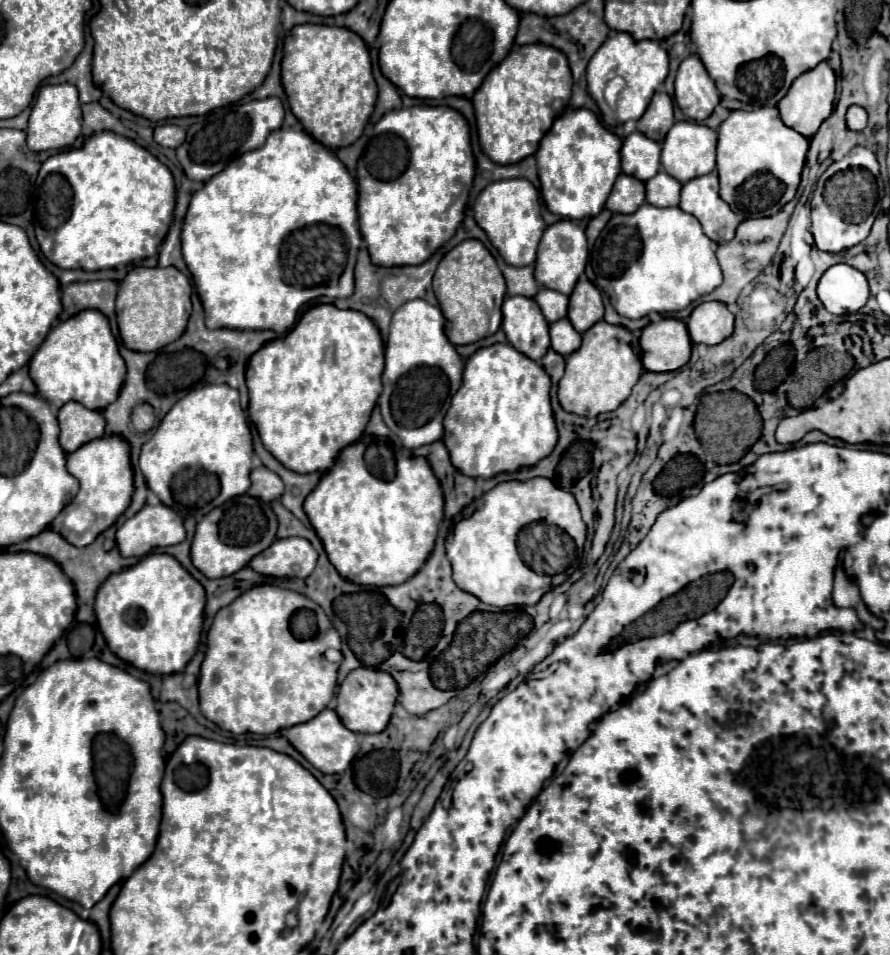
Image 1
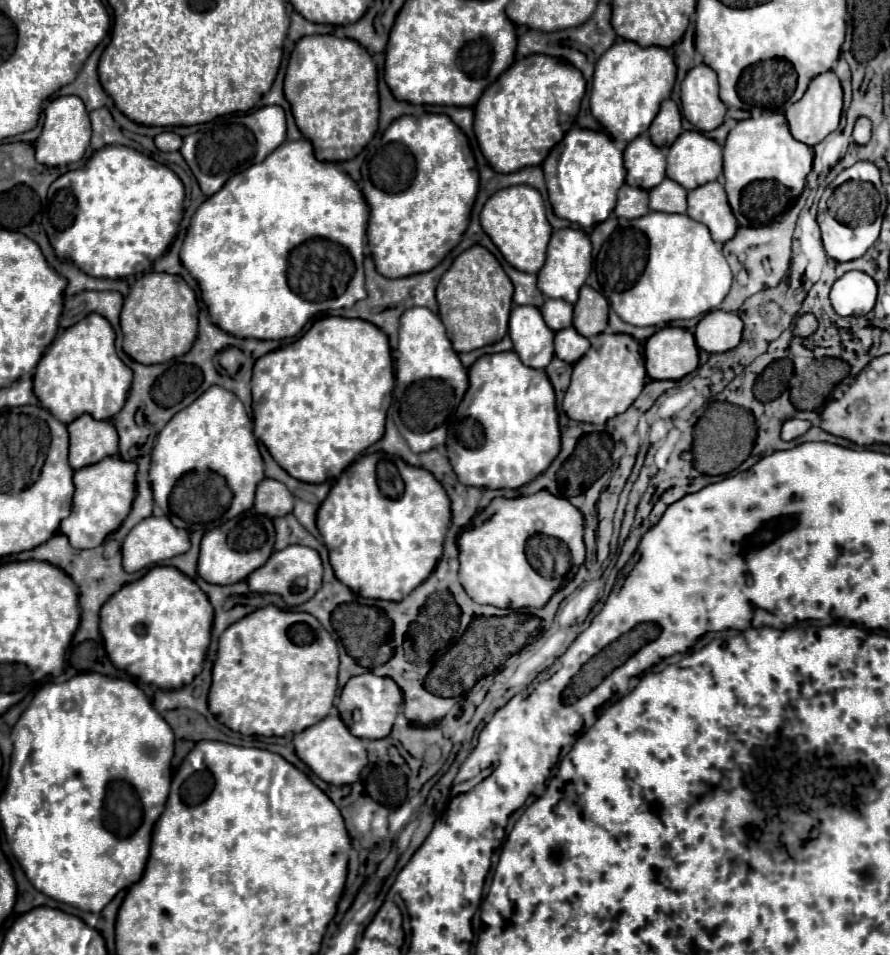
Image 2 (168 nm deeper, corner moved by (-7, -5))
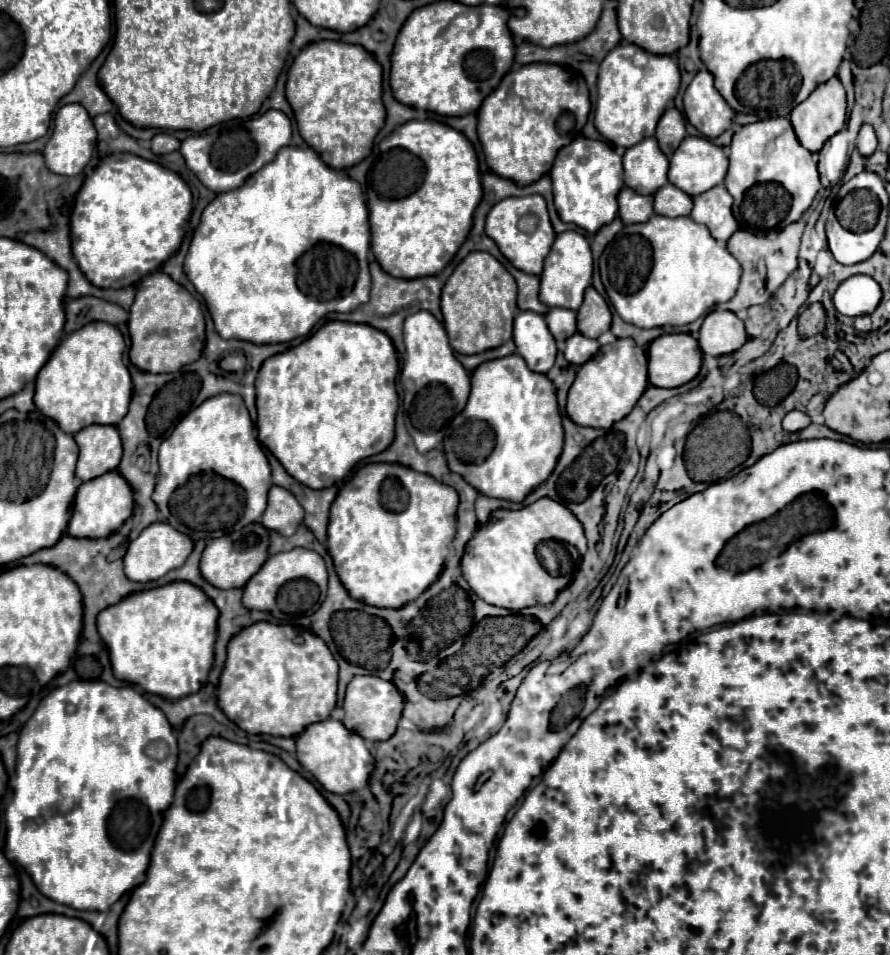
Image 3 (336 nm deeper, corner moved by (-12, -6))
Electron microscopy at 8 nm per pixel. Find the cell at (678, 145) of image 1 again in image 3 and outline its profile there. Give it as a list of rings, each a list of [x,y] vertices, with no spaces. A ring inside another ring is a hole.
[[[686,136],[674,156],[670,158],[670,170],[668,170],[668,180],[684,190],[690,196],[698,196],[718,184],[722,184],[724,176],[728,170],[728,158],[724,148],[712,144],[708,138],[702,136]]]

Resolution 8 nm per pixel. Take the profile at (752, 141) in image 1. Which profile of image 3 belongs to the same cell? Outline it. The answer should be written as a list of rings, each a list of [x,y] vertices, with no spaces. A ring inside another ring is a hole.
[[[768,118],[742,126],[732,138],[728,158],[730,168],[724,184],[734,198],[732,212],[740,228],[754,234],[782,230],[796,222],[820,190],[814,154],[798,142],[788,118]]]

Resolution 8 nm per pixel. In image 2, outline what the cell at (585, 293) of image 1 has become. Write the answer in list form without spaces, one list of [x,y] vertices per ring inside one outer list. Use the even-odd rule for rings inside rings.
[[[583,285],[579,293],[579,301],[575,303],[573,327],[583,337],[599,335],[607,327],[607,313],[609,313],[607,299],[589,285]]]

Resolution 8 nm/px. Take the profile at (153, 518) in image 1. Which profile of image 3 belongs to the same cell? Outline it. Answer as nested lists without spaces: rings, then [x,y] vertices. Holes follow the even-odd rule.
[[[154,522],[148,528],[144,528],[136,540],[130,542],[128,552],[124,556],[124,572],[134,582],[156,580],[156,578],[164,576],[166,572],[180,568],[184,564],[184,560],[190,556],[192,546],[194,546],[194,542],[188,536],[184,536],[182,532],[178,532],[176,528],[172,528],[170,524]]]

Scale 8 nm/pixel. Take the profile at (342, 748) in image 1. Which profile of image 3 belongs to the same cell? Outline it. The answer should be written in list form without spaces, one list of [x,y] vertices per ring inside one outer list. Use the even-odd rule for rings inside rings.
[[[322,720],[310,724],[296,738],[296,756],[298,762],[328,790],[334,794],[354,792],[368,785],[370,772],[374,768],[374,758],[366,748],[366,742],[356,732],[348,730],[340,720]]]

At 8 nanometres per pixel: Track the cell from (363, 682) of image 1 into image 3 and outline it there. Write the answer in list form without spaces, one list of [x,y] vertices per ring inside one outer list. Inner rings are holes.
[[[376,675],[356,676],[346,688],[346,698],[344,698],[346,716],[342,722],[348,730],[360,734],[366,740],[372,742],[388,740],[396,732],[402,706],[404,706],[404,696],[398,692],[398,688],[392,682],[386,682]]]

